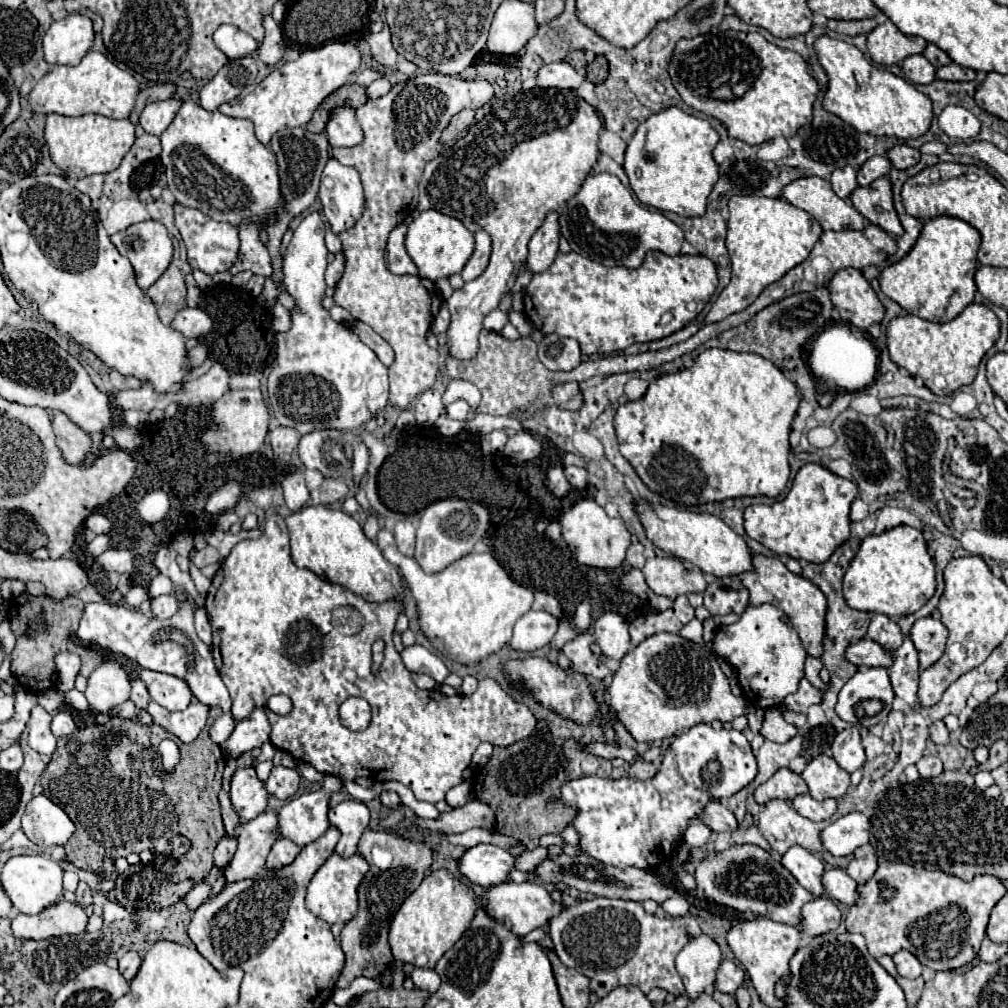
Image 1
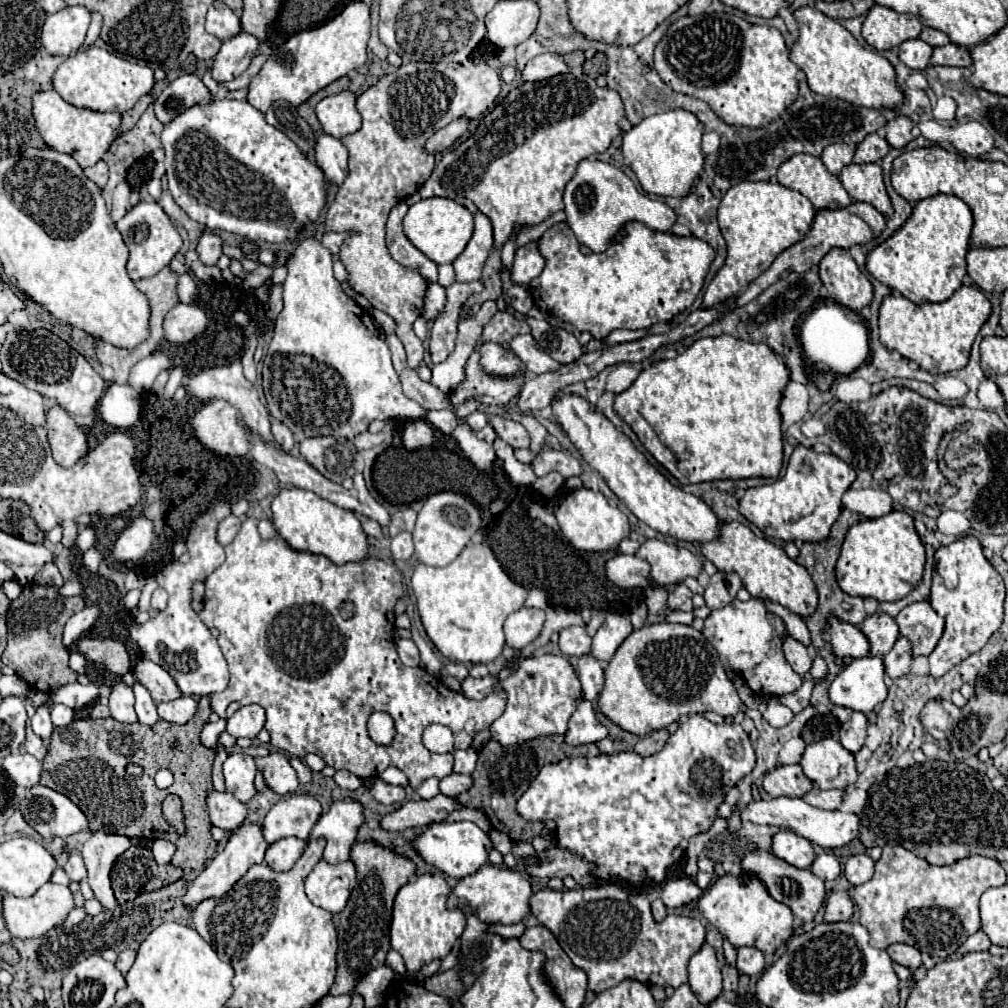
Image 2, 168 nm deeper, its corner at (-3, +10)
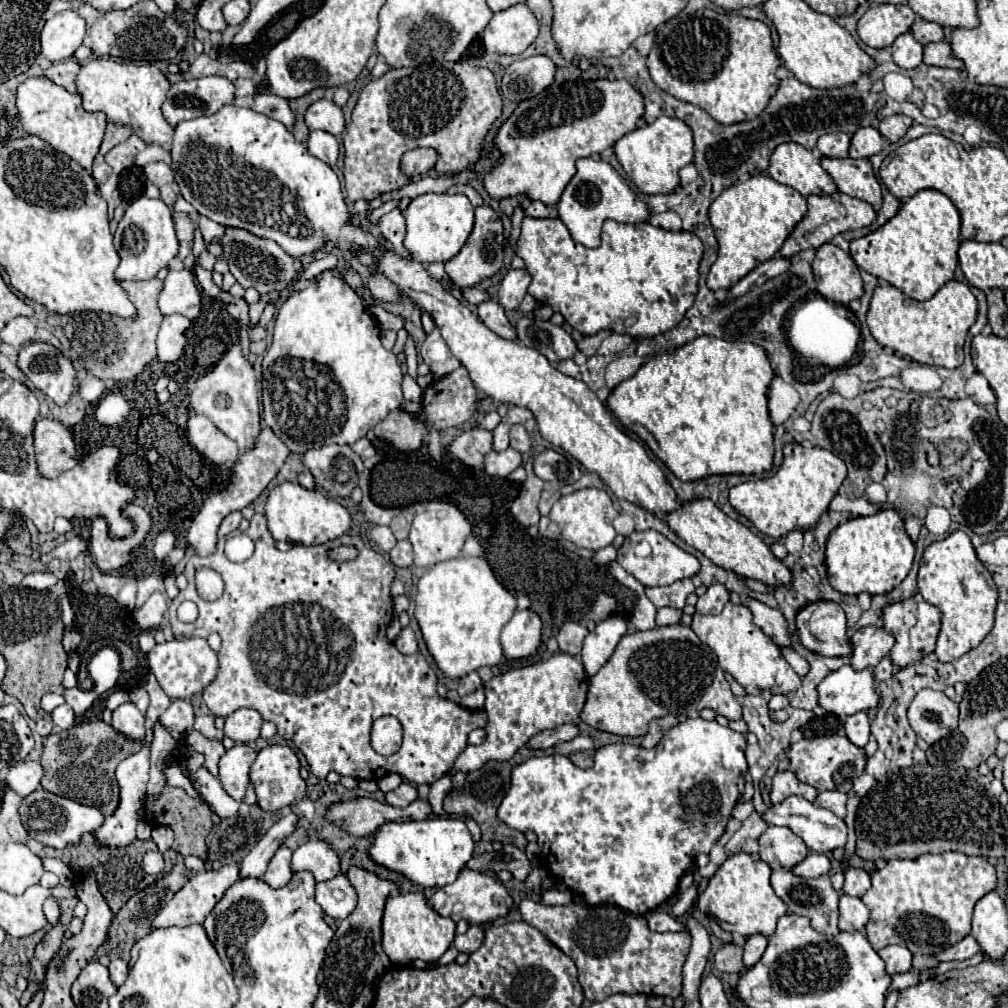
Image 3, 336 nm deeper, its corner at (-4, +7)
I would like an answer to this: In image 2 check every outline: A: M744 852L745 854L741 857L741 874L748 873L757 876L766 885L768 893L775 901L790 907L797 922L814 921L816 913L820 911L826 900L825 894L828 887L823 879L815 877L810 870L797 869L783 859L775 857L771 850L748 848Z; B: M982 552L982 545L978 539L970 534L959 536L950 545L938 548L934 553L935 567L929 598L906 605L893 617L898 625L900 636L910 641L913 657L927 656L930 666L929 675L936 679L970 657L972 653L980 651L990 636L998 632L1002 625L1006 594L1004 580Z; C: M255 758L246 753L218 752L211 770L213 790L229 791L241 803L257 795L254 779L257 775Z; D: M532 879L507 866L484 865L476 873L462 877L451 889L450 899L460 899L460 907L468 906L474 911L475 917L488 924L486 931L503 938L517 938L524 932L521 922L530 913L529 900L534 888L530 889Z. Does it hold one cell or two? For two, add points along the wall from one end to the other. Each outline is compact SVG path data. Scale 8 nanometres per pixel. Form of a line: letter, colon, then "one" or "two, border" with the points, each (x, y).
A: one
B: two, border (929, 598), (929, 604), (943, 618), (944, 626), (939, 639), (927, 656)
C: two, border (228, 753), (222, 764), (225, 789)
D: two, border (520, 922), (513, 922), (511, 924), (493, 922), (488, 924)

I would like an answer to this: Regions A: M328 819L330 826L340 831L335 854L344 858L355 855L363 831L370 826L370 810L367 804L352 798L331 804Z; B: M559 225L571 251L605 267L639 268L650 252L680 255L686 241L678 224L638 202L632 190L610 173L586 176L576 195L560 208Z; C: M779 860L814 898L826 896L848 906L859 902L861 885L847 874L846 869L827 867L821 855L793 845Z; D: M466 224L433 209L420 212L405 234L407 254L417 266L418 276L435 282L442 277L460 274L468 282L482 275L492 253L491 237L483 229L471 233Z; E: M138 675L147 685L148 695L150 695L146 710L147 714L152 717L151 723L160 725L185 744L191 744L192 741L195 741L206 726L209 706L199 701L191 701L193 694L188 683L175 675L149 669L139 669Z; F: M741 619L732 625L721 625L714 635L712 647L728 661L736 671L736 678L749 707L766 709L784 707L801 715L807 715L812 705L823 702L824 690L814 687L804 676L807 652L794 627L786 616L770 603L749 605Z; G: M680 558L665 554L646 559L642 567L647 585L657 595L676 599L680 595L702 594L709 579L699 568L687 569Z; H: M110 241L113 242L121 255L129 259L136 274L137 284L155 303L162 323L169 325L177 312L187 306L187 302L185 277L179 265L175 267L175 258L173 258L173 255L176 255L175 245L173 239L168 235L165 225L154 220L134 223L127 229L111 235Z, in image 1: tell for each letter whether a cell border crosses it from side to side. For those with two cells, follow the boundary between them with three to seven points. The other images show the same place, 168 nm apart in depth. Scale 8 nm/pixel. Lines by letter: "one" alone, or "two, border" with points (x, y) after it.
A: one
B: one
C: two, border (827, 867), (821, 877), (824, 895)
D: two, border (474, 233), (474, 250), (464, 264), (460, 274)
E: two, border (150, 700), (154, 700), (170, 711), (181, 710), (191, 701)
F: two, border (804, 676), (799, 681), (798, 688), (783, 701), (783, 706)
G: one
H: two, border (173, 261), (160, 275), (146, 290)

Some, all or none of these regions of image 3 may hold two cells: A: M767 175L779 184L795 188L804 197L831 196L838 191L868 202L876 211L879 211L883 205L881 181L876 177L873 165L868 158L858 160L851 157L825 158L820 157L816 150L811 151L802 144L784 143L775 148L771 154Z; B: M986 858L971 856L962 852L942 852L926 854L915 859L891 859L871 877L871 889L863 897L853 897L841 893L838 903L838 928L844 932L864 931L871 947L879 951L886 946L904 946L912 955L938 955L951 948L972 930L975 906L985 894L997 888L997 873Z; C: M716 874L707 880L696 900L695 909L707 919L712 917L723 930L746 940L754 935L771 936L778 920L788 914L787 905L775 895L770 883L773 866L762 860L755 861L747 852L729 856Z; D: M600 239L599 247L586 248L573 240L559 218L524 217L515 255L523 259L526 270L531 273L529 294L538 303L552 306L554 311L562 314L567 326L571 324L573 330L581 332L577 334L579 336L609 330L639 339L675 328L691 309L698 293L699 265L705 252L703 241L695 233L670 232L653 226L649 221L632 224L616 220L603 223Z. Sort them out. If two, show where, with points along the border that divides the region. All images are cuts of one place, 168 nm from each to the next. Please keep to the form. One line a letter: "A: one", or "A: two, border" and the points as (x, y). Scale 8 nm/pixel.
A: two, border (820, 157), (820, 166), (834, 181), (838, 190)
B: two, border (861, 897), (860, 900), (869, 910), (869, 918), (866, 921), (864, 930)
C: one
D: one

